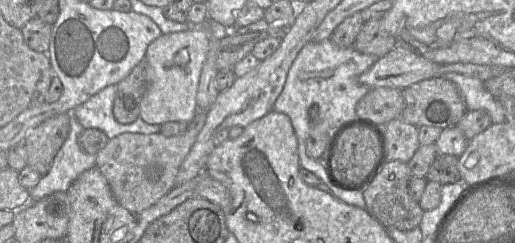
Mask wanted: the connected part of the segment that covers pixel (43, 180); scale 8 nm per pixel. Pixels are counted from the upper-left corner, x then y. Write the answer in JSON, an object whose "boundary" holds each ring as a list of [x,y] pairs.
{"boundary":[[[72,112],[67,114],[68,136],[56,154],[48,173],[41,176],[38,184],[29,191],[35,203],[54,192],[66,192],[82,172],[95,167],[96,156],[83,151],[78,144],[78,136],[85,128]]]}

